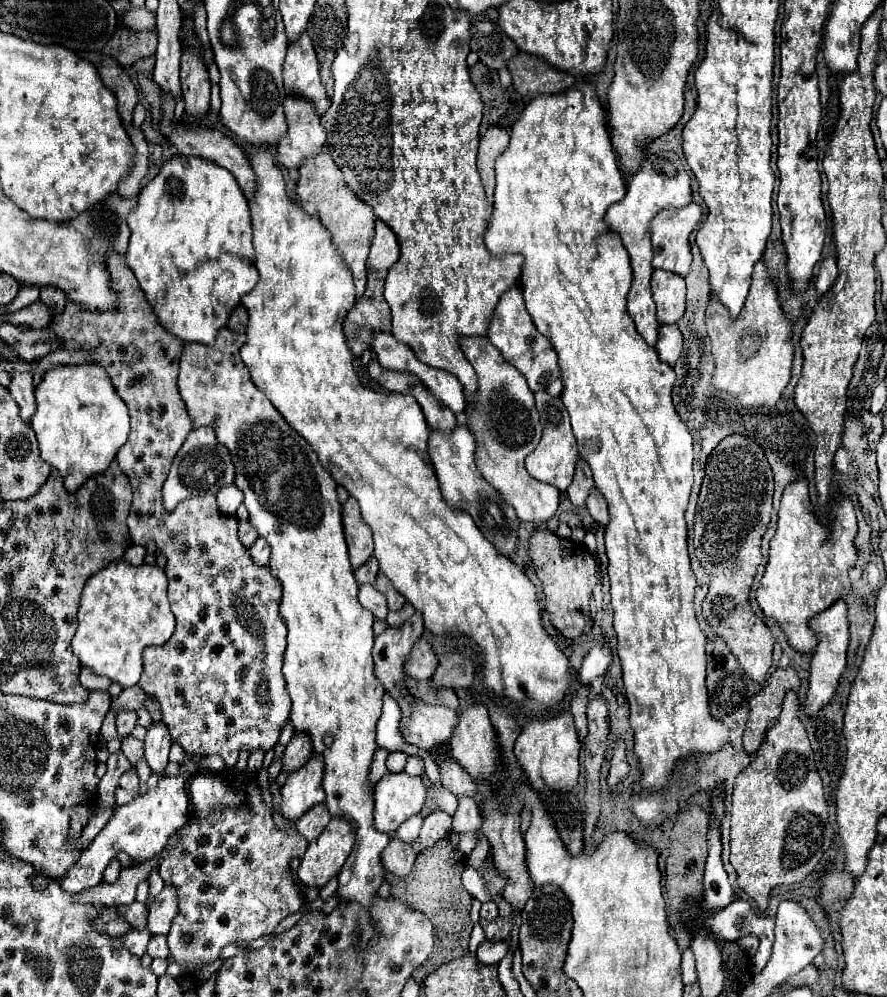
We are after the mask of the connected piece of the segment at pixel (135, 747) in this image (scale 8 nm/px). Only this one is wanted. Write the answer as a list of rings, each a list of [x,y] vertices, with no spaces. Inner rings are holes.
[[[127,736],[127,738],[123,738],[121,752],[123,752],[123,754],[129,758],[129,762],[135,766],[135,764],[143,758],[145,748],[143,748],[143,742],[141,742],[141,740],[135,740],[133,736]]]

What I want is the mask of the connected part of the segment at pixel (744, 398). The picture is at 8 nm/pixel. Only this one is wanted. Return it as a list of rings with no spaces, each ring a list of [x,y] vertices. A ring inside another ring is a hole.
[[[763,260],[755,264],[751,290],[737,318],[731,318],[717,298],[709,300],[707,332],[711,336],[715,356],[713,386],[717,390],[731,392],[743,406],[773,406],[791,378],[795,346],[791,342],[793,320],[779,306],[777,288]]]

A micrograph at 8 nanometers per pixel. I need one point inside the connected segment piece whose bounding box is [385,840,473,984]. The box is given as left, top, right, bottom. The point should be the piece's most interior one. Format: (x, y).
(434, 887)

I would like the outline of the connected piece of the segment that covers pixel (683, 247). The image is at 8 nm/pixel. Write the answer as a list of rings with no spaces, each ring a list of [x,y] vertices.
[[[691,202],[677,210],[663,210],[649,222],[655,268],[687,276],[691,264],[689,234],[699,224],[699,220],[701,206]]]

